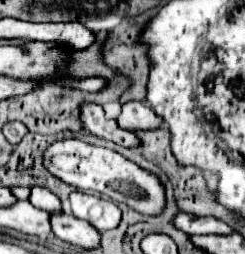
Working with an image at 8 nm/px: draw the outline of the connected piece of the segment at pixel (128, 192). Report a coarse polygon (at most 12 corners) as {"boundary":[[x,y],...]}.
{"boundary":[[80,139],[44,153],[58,179],[126,203],[166,207],[164,183],[134,161]]}

